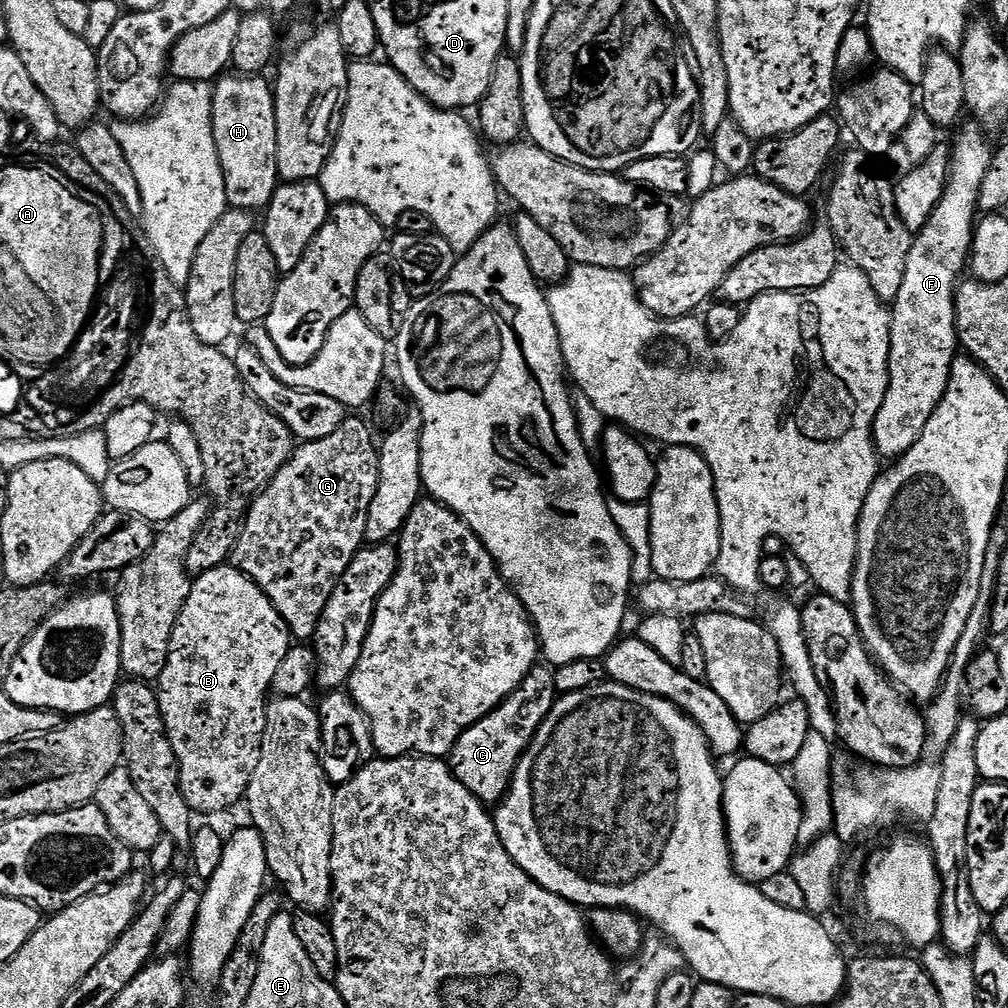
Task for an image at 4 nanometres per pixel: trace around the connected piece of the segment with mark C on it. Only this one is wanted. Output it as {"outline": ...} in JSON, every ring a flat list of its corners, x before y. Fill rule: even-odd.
{"outline":[[537,666,514,691,486,718,470,726,458,738,450,753,450,767,454,778,486,806,499,805,508,795,512,775,518,762,536,736,544,719,558,699,556,674,551,667],[544,667,544,668,543,668]]}

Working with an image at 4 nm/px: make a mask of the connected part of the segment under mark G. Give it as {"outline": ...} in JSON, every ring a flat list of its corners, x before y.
{"outline":[[349,415,342,422,342,426,338,426,338,430,334,430,334,434,326,434,326,438,303,441,293,451,291,458,286,462,286,466,282,466,282,470,278,470,276,477,261,492,256,493,254,499,249,503,244,523,240,525,240,536,236,539,236,545,230,557,231,567,238,569,240,572,245,572,263,590,266,598,270,598,274,610,278,610,278,614,286,622,289,633,295,639,297,636,300,639,297,641,300,642,311,641,312,635,316,633,318,618,322,616,322,610,326,608,326,602,330,600,330,594,334,594,334,586,340,581,342,574,346,574,350,562,365,543,366,514,370,510,370,502,374,502,374,494,378,490,378,462,380,461,380,454,377,441,375,439,372,441,372,432,368,429,367,422,359,420,356,416,359,415]]}

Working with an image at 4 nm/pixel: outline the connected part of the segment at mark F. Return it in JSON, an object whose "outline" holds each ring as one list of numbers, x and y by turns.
{"outline":[[965,123,959,129,960,137,952,148,952,169,948,175,948,185,924,229,915,233,910,258,906,258,906,278,902,278,902,290,898,290,898,298,890,305,892,329,888,359,888,389,886,398,882,398,878,418,872,423,872,441,876,443,877,452,884,458,905,456,910,446,918,442,922,430,926,430,926,422,930,422,930,414,934,414,934,410,946,394,952,363,956,361,958,355,956,289,965,275,963,272,966,272,970,264,972,233,976,231,978,223,982,180,986,178,986,170,990,170,990,162,994,155,994,144,988,141,989,133,979,123,971,123]]}

